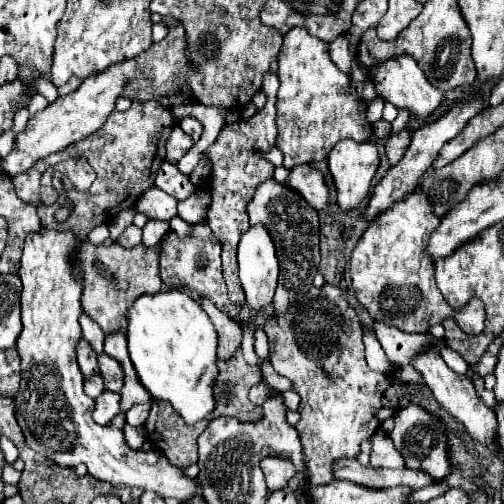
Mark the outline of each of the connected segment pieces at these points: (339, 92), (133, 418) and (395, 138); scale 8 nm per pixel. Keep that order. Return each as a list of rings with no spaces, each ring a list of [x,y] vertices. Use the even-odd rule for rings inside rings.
[[[292,28],[284,36],[284,44],[278,54],[278,78],[276,146],[284,154],[284,168],[290,170],[298,164],[320,162],[340,140],[350,138],[354,142],[366,142],[372,136],[370,122],[366,120],[366,104],[352,98],[348,74],[338,70],[330,60],[328,44],[310,36],[304,28]]]
[[[134,404],[134,408],[126,412],[126,420],[130,426],[144,426],[148,412],[150,412],[150,404]]]
[[[408,126],[398,134],[390,134],[390,138],[386,140],[386,146],[384,146],[386,156],[390,158],[390,164],[398,164],[408,146],[410,146],[410,130],[408,130]]]

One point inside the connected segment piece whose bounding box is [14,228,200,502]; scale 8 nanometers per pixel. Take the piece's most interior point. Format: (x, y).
(55, 415)

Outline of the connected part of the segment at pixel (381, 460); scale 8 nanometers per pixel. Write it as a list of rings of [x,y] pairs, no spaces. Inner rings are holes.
[[[378,430],[372,438],[370,438],[372,450],[370,450],[370,464],[376,468],[382,466],[404,466],[404,460],[400,456],[400,452],[394,448],[392,440],[388,434],[384,434],[382,430]]]

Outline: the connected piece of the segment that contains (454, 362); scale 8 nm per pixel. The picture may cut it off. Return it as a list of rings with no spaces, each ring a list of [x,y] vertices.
[[[442,342],[442,348],[440,348],[440,356],[448,364],[448,368],[452,368],[456,374],[466,374],[468,372],[468,364],[462,360],[462,356],[458,356],[458,352],[450,350],[444,342]]]

